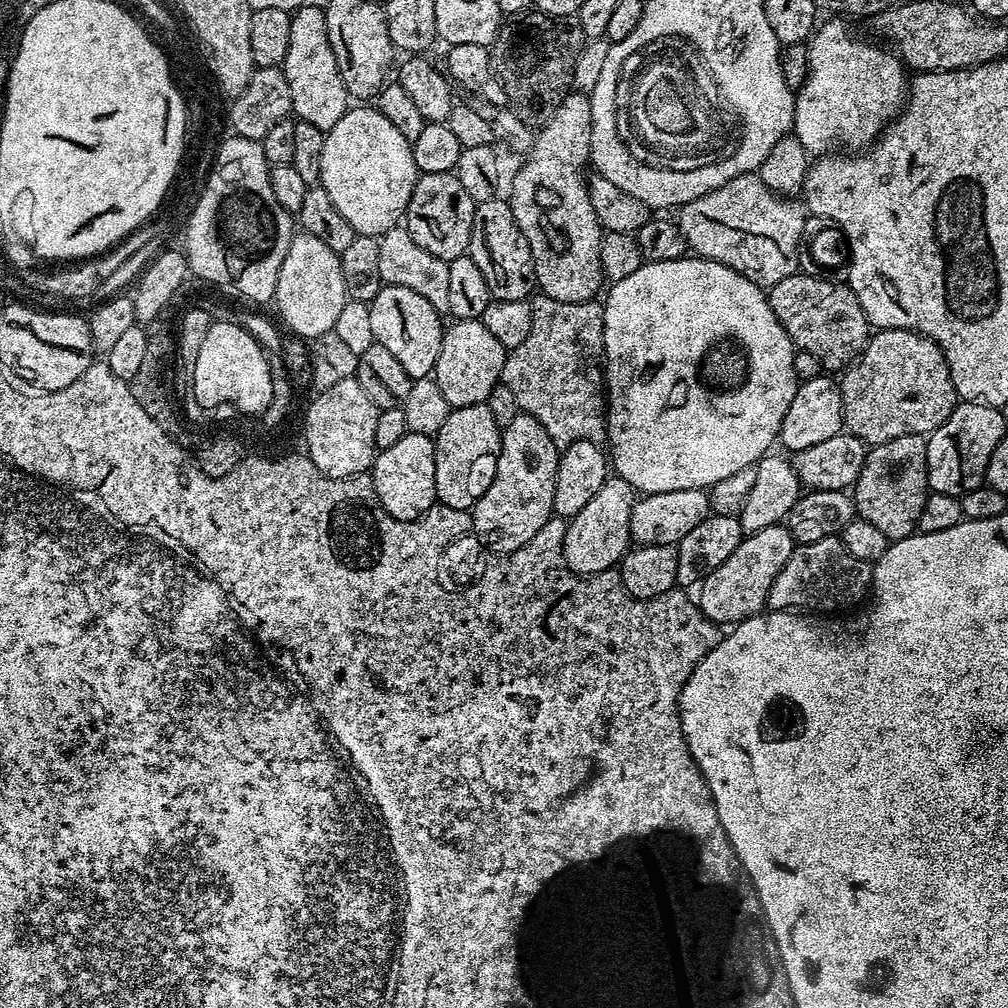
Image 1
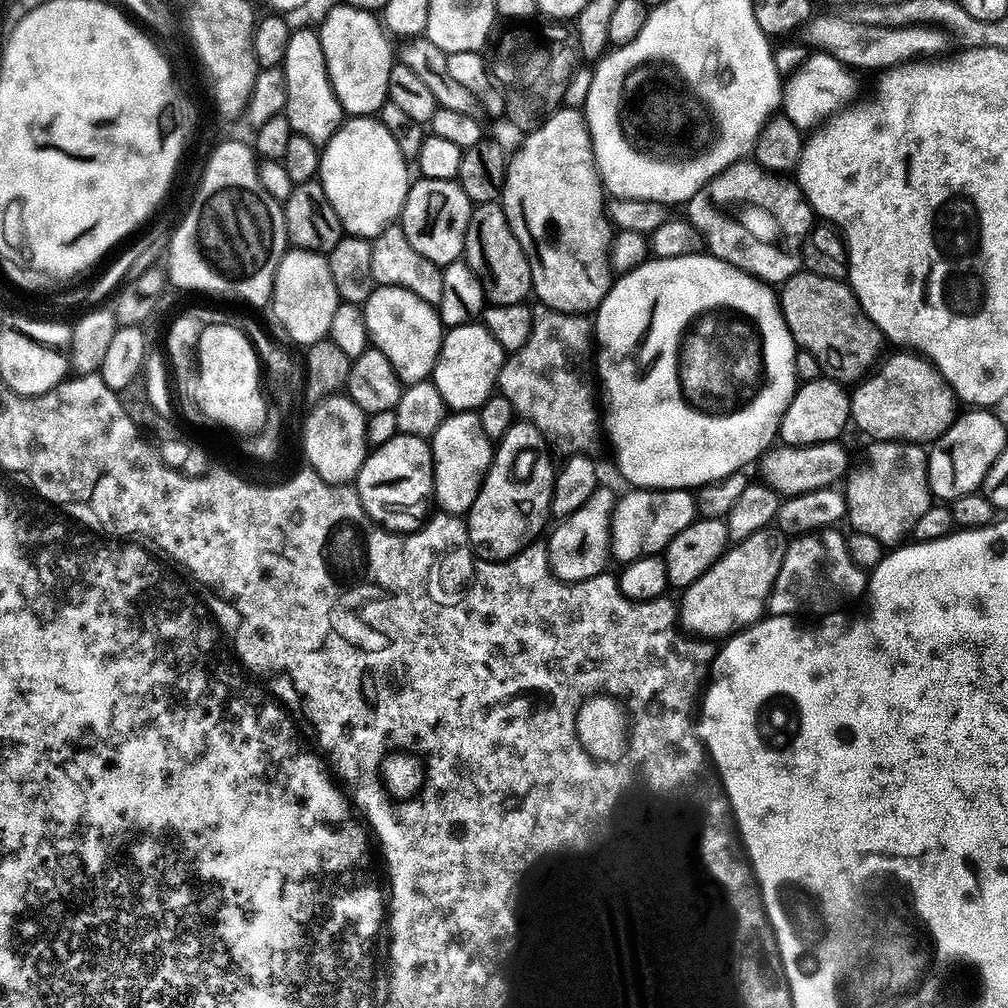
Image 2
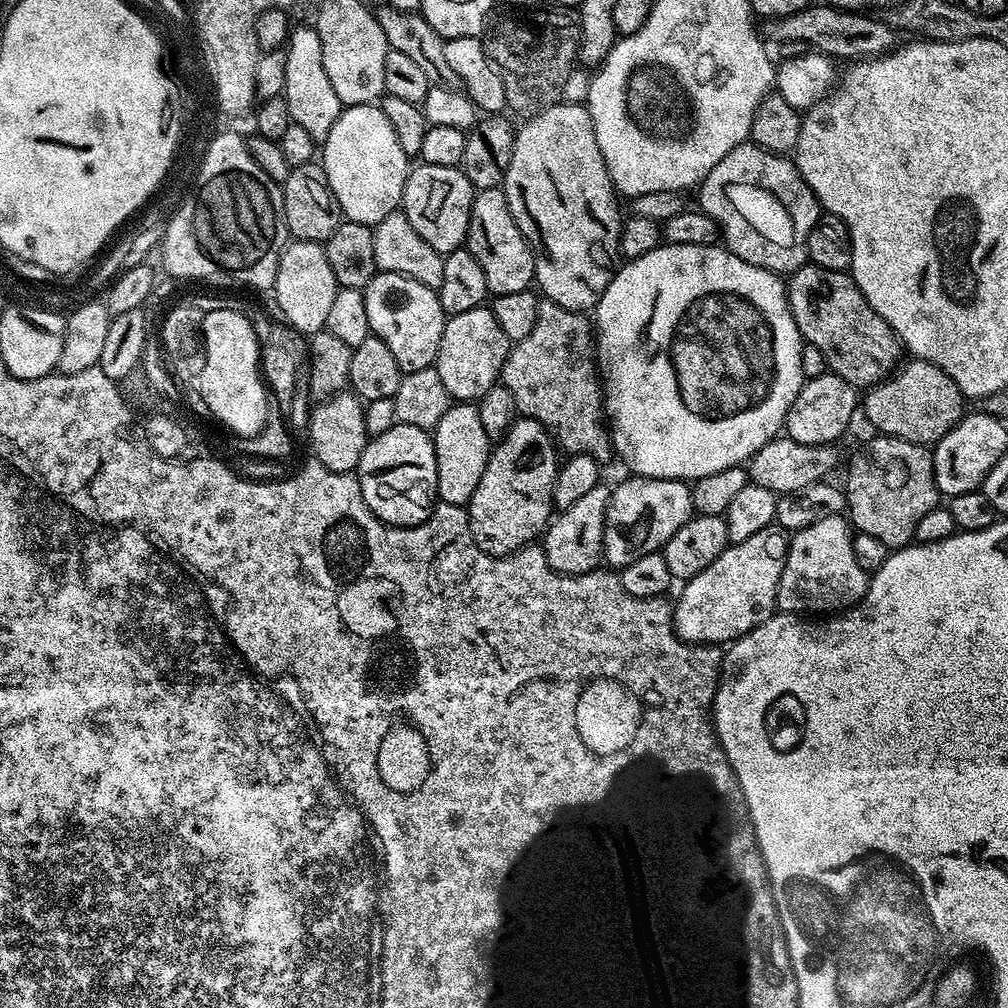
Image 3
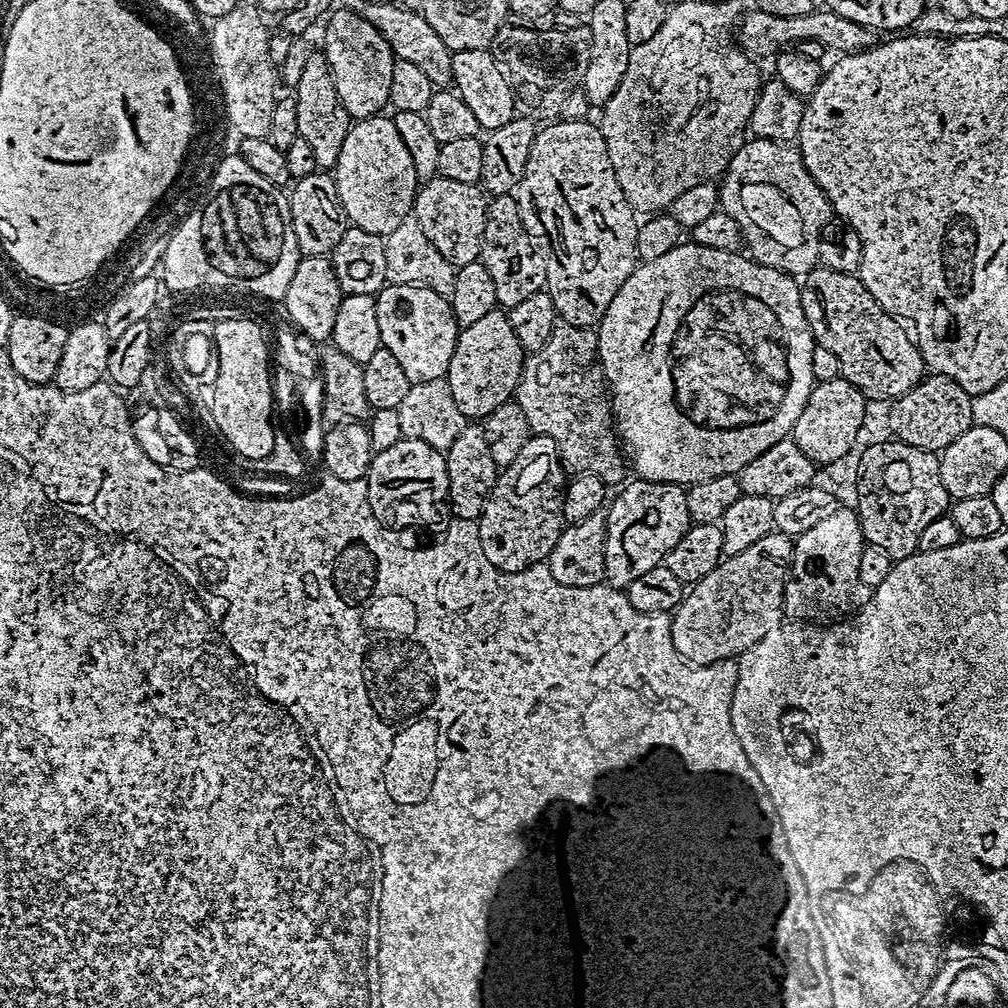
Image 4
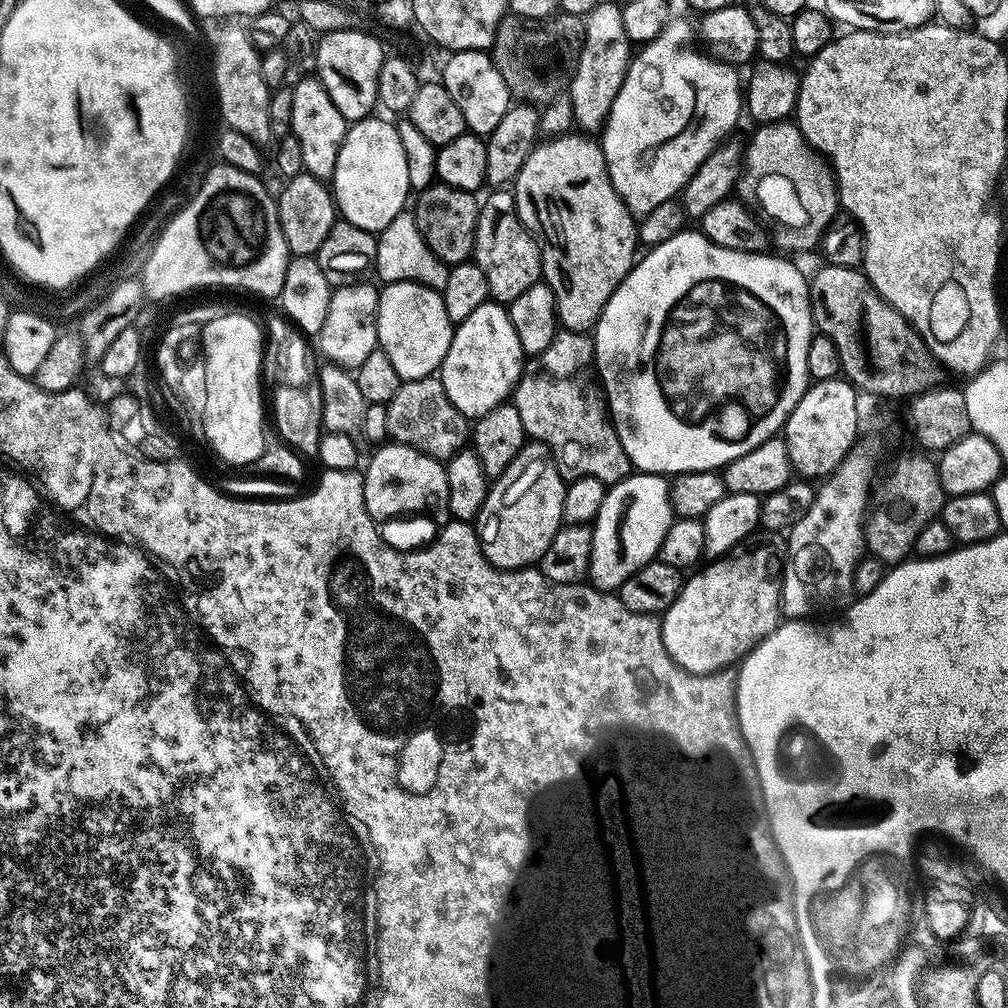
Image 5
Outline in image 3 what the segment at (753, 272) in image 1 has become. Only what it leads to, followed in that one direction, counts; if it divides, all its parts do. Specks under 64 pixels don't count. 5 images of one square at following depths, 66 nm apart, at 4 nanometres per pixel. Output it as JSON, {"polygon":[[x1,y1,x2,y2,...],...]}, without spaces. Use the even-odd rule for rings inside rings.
{"polygon":[[701,183,698,191,699,211,705,216,715,220,719,228,723,245,726,250,733,253,736,257,741,258,758,268,768,269,780,276,788,276,796,272,808,260,808,236,809,232,804,232,800,240,792,240,790,244,780,244,772,238,768,238,764,232,760,232,740,210,738,206,732,202,728,188,726,190,718,190,711,183],[699,193,699,194,698,194]]}

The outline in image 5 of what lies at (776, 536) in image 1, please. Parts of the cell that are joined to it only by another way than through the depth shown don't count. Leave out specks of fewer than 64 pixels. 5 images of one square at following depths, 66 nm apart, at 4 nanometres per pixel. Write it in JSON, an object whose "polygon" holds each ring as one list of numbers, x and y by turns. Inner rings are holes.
{"polygon":[[760,548,757,552,736,555,728,554,723,558,713,559,709,568,701,567,693,571,689,575,693,576,683,581,680,596,663,613,660,629,666,650,674,658,674,662,681,664,688,672,718,672,721,668,735,665,781,623,782,580,780,584,780,568,776,565,775,554]]}

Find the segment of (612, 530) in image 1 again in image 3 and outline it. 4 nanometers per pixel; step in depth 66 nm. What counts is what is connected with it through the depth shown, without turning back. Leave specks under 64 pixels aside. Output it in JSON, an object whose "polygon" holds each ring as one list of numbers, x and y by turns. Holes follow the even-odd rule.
{"polygon":[[592,486,579,493,565,507,569,508,549,523,542,536,542,547,548,565,554,571,566,576,581,576,601,567,604,554,604,519,608,517,609,503,609,489]]}

